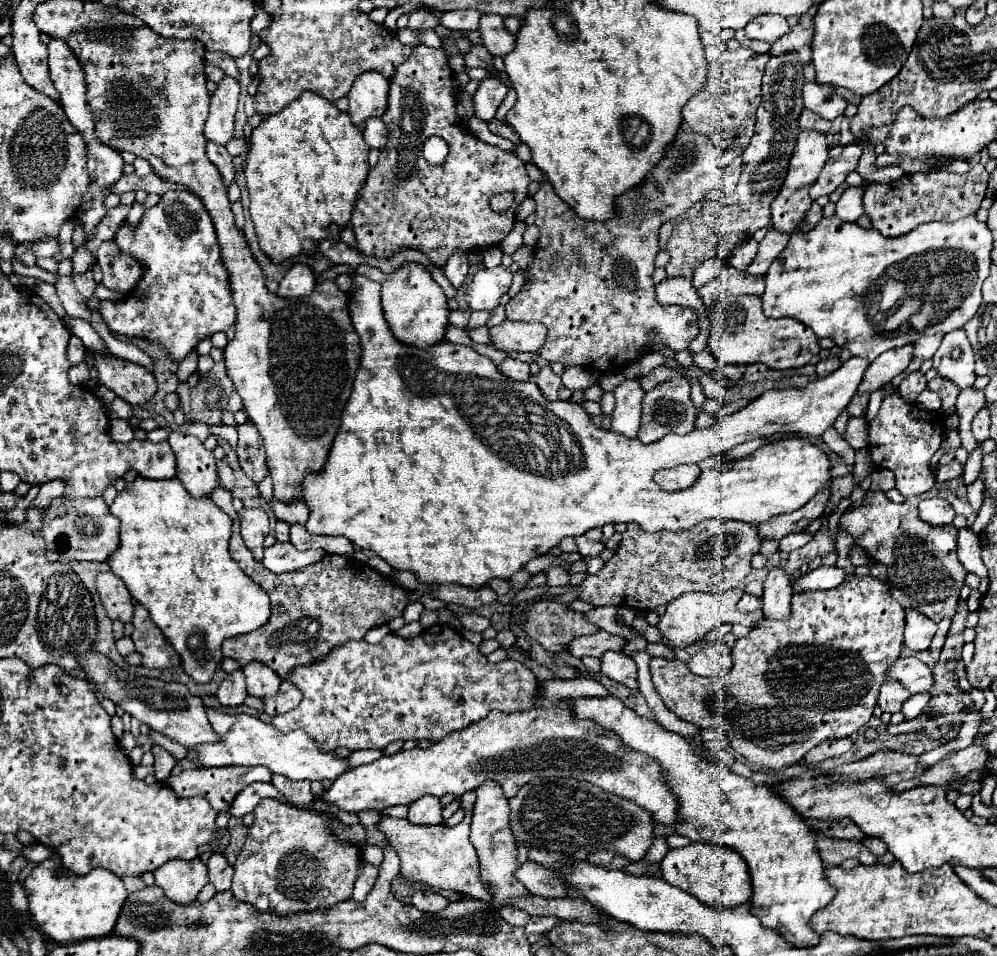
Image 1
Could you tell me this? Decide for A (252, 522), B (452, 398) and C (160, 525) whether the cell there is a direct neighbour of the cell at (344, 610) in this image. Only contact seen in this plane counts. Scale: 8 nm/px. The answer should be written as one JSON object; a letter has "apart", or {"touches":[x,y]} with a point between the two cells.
{"A":{"touches":[248,548]},"B":{"touches":[463,585]},"C":{"touches":[254,583]}}

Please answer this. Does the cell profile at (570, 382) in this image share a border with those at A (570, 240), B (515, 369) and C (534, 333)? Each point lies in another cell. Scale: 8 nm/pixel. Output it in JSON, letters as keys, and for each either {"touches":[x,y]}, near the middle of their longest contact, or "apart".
{"A":{"touches":[581,365]},"B":"apart","C":"apart"}

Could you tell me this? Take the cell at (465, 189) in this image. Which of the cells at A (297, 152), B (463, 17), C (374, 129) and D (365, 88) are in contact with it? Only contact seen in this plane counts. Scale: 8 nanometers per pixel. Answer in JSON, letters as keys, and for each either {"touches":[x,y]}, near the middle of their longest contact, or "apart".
{"A":{"touches":[358,195]},"B":"apart","C":{"touches":[387,133]},"D":{"touches":[387,98]}}

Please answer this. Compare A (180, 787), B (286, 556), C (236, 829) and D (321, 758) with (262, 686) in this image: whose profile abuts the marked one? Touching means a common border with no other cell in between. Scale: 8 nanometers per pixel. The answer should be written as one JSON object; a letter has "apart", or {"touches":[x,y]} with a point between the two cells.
{"A":"apart","B":"apart","C":"apart","D":"apart"}

